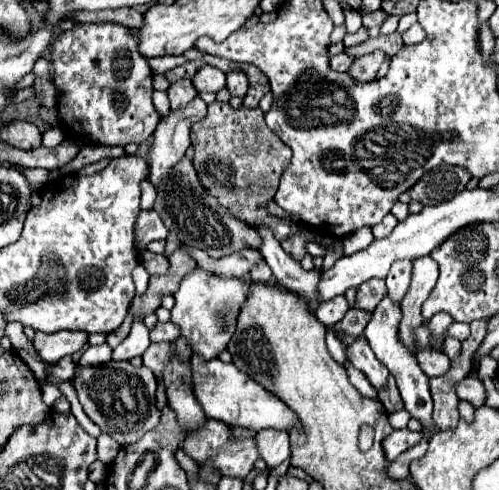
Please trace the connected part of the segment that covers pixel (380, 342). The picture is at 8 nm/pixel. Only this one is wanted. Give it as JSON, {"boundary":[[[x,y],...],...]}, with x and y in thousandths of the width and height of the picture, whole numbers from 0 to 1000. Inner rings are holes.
{"boundary":[[[772,606],[756,631],[747,635],[747,647],[731,671],[731,692],[739,696],[743,712],[752,716],[756,733],[784,757],[784,765],[792,769],[796,778],[796,790],[800,790],[800,802],[804,802],[804,814],[808,814],[808,827],[812,827],[812,839],[820,839],[820,847],[828,855],[836,855],[848,871],[848,880],[856,880],[856,896],[876,884],[876,871],[864,855],[864,843],[868,843],[868,818],[864,818],[864,802],[860,802],[860,769],[844,757],[832,724],[824,716],[816,716],[808,708],[808,700],[800,696],[800,684],[796,684],[796,667],[800,667],[800,655],[804,655],[804,631],[780,610]]]}

